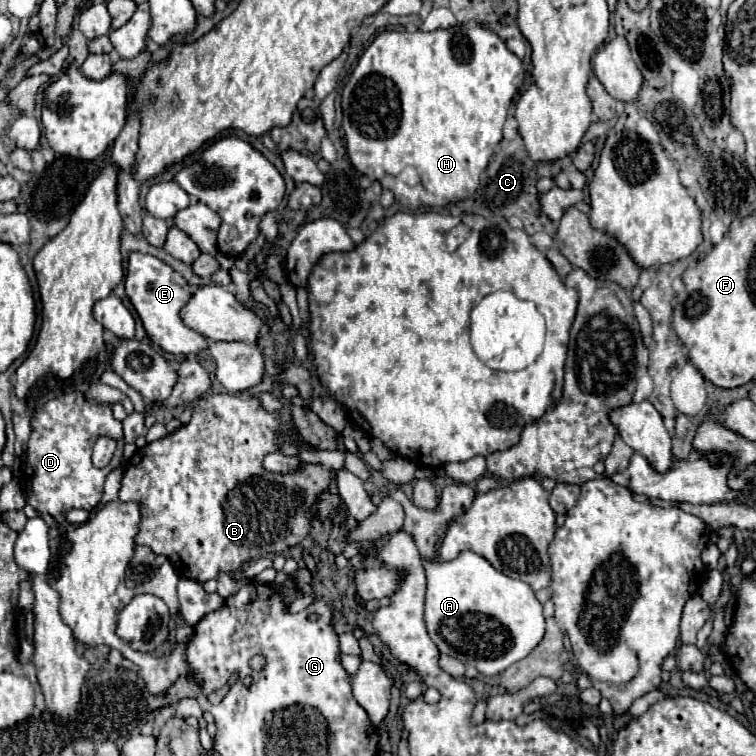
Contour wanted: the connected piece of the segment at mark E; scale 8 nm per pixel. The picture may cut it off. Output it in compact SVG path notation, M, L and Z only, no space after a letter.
M130 253L128 273L126 273L126 295L134 305L136 313L140 315L150 341L172 355L196 357L208 351L208 339L202 333L190 329L180 317L192 293L194 291L188 285L188 281L158 257L146 253Z

